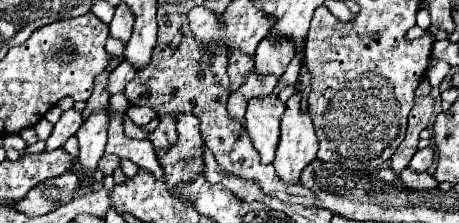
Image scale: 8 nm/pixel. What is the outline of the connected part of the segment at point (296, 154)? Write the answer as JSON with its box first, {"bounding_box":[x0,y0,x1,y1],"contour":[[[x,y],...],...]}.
{"bounding_box":[272,94,318,184],"contour":[[[298,94],[288,100],[280,128],[282,136],[272,164],[282,182],[300,184],[302,170],[316,158],[318,138],[310,116],[300,112]]]}

